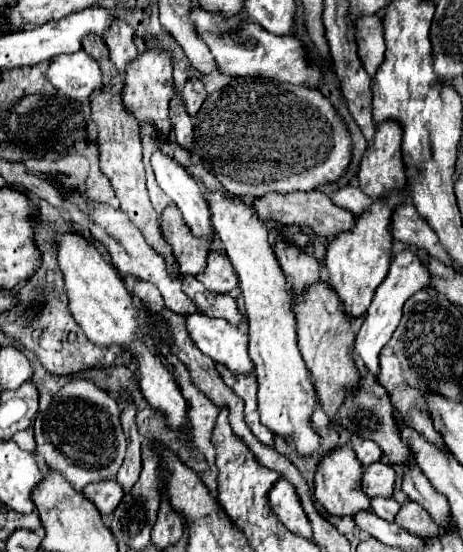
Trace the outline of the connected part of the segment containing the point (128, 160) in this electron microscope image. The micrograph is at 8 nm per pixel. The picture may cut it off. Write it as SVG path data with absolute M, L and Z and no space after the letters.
M86 36L84 38L84 50L100 64L102 70L102 82L104 82L104 90L96 92L92 96L92 120L98 128L98 152L100 152L100 170L108 176L116 198L120 200L120 210L124 214L128 214L128 218L140 228L144 240L156 250L156 254L164 256L164 260L168 260L168 272L172 272L172 278L180 278L176 260L172 256L172 248L164 242L162 234L160 234L160 224L158 224L158 214L150 204L148 198L148 190L146 190L146 180L144 180L144 164L142 164L142 144L140 144L140 124L126 114L124 104L120 100L120 92L122 92L122 78L118 74L118 70L114 68L114 64L108 60L108 48L102 40L102 36Z

